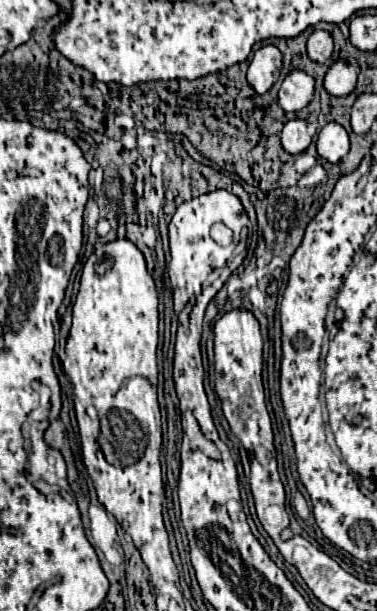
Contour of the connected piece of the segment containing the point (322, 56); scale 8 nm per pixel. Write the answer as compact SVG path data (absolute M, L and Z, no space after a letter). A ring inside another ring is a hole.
M314 30L308 38L308 56L318 64L328 64L334 52L332 36L324 30Z

